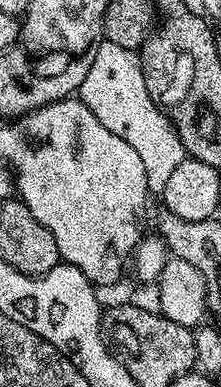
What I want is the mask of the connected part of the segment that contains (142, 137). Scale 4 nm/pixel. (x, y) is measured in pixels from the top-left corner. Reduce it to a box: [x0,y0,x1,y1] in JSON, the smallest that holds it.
[77,40,187,195]

